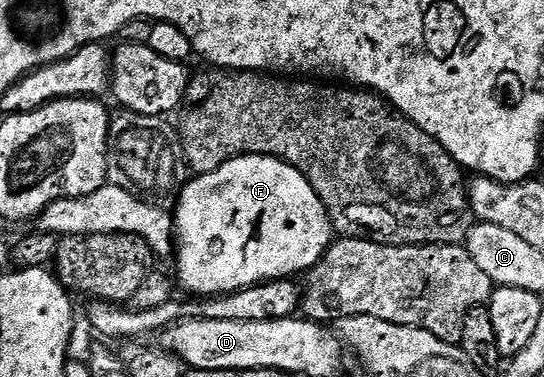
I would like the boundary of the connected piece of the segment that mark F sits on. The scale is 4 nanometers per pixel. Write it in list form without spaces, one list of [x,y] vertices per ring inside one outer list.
[[[243,154],[239,158],[231,158],[213,172],[190,180],[192,182],[188,186],[186,183],[178,191],[179,203],[173,207],[174,237],[177,239],[177,249],[173,254],[174,277],[178,289],[188,290],[191,293],[188,295],[231,294],[234,290],[244,290],[261,282],[302,275],[320,262],[333,241],[331,218],[317,192],[313,192],[309,180],[305,180],[297,168],[280,158]]]

